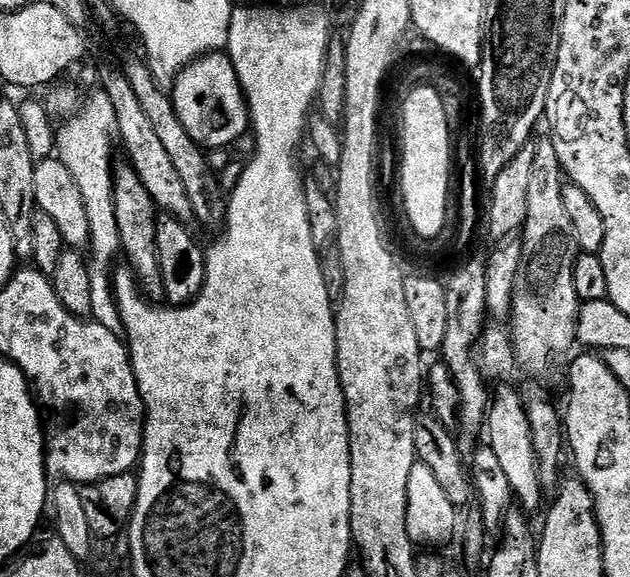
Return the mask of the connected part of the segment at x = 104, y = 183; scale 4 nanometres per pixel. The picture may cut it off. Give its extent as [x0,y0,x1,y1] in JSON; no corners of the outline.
[55,91,122,334]

